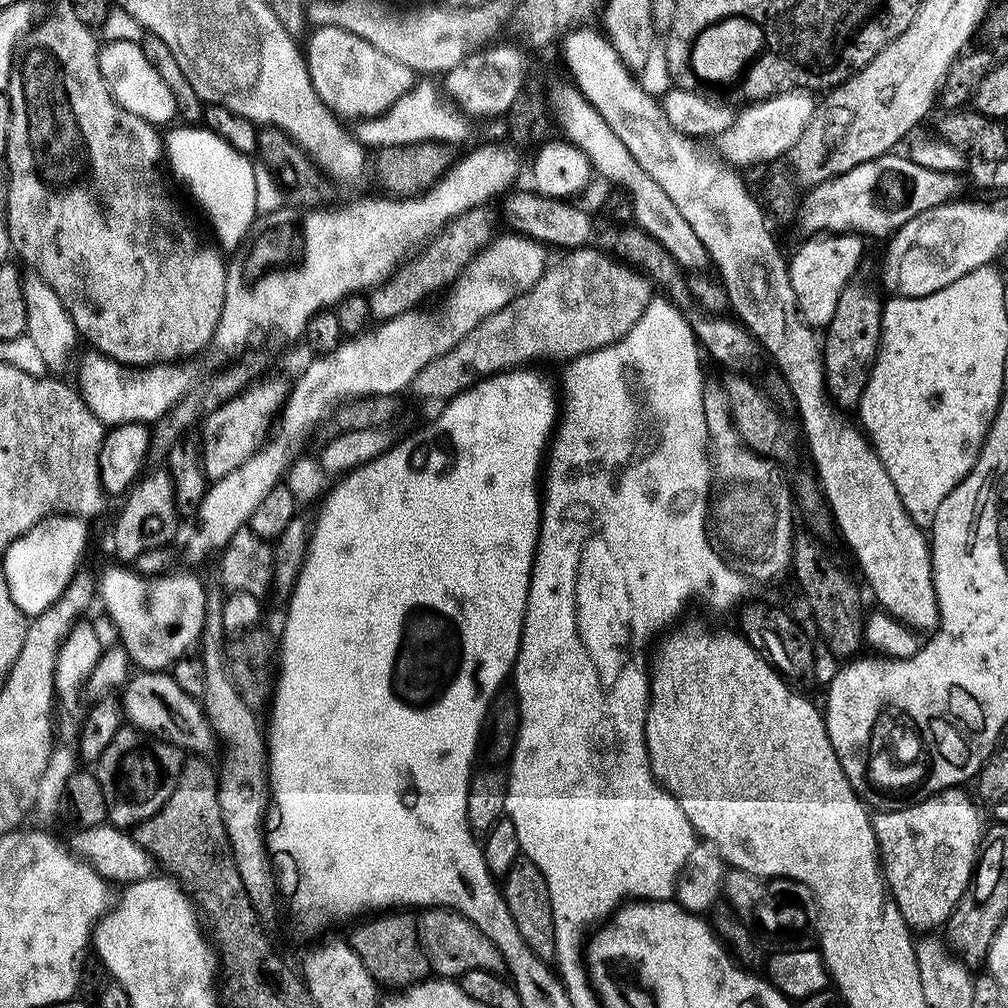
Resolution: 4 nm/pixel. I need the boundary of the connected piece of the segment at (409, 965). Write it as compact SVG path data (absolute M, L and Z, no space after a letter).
M388 910L357 923L350 935L352 949L362 958L372 979L392 986L407 986L429 975L428 956L420 946L417 917L408 910Z

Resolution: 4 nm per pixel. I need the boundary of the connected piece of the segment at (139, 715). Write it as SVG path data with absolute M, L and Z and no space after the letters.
M137 671L123 685L123 692L122 712L131 727L147 732L150 736L157 736L160 740L167 740L188 754L208 758L215 748L217 751L218 741L212 732L208 716L204 713L203 703L197 697L186 694L186 690L182 690L178 682L174 682L171 671Z

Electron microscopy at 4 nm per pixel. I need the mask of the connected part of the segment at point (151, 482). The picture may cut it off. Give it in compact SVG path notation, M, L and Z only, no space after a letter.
M164 472L143 475L127 493L123 501L125 504L121 506L120 513L116 516L116 525L112 528L112 548L120 559L117 561L133 562L143 551L173 543L176 523L182 519L182 513L176 506L176 485L173 477L168 477L169 473Z

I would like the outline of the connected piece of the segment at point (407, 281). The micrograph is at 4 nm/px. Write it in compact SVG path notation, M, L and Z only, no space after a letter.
M477 206L455 216L419 251L409 256L384 283L371 289L368 296L369 310L375 319L383 322L407 311L408 306L402 303L402 298L410 298L414 303L411 305L420 306L430 292L438 288L447 289L456 275L497 235L498 216L490 209L488 206Z

